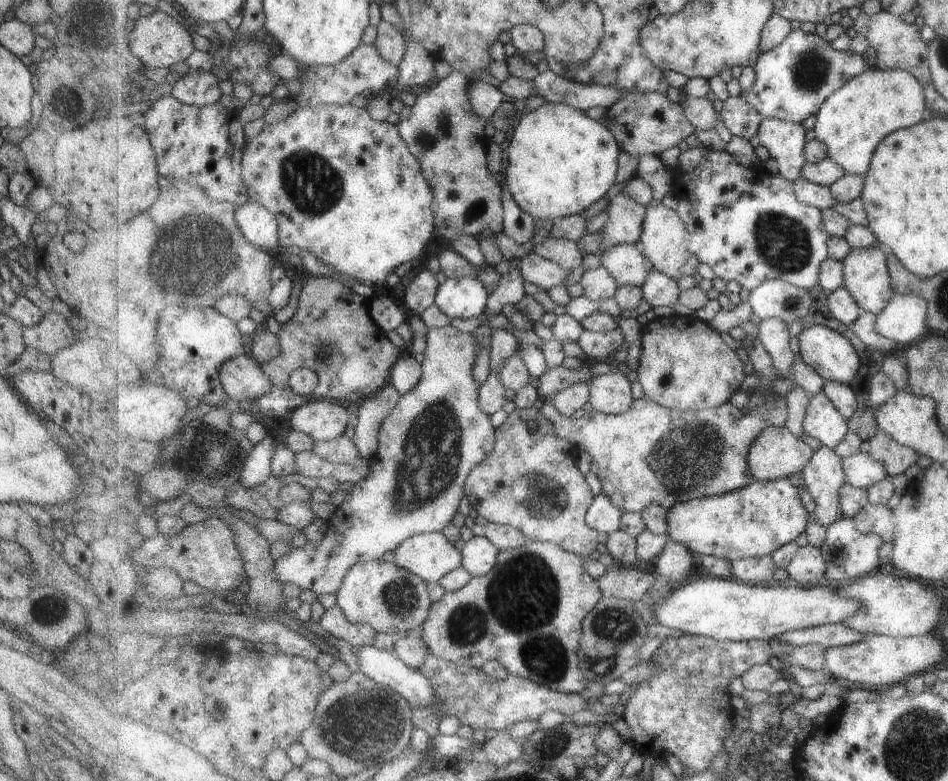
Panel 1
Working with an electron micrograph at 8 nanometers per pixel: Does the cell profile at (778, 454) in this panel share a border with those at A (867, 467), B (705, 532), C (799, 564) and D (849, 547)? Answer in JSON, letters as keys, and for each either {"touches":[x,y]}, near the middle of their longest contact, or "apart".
{"A":"apart","B":{"touches":[770,480]},"C":"apart","D":"apart"}

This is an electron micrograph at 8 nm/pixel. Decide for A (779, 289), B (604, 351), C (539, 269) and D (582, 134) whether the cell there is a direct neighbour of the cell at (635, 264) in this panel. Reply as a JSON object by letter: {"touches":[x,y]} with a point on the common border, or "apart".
{"A":"apart","B":"apart","C":"apart","D":"apart"}

